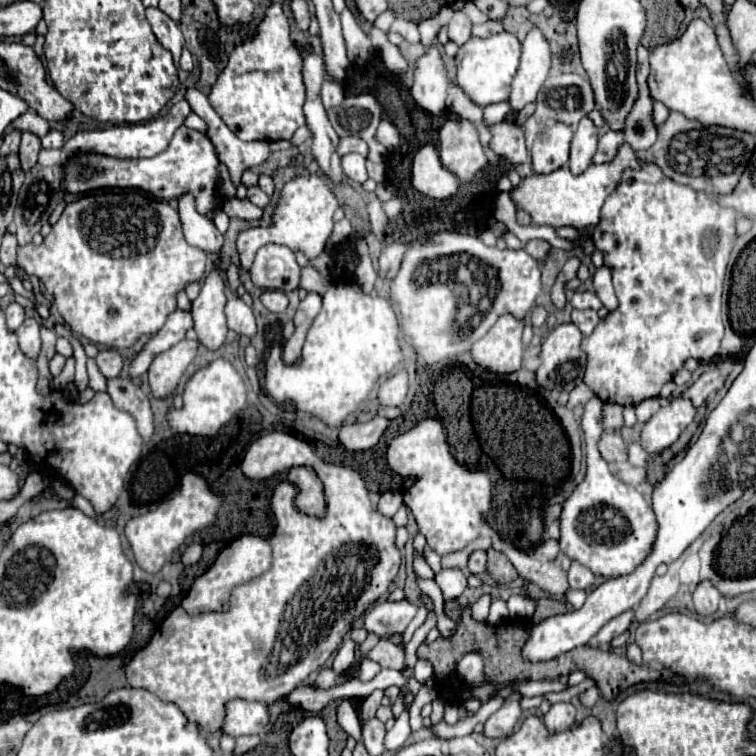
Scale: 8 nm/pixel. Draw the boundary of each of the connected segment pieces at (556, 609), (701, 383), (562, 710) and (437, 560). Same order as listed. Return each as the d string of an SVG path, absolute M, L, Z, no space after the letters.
M539 599L537 601L537 611L533 615L533 621L539 623L541 619L547 619L551 615L559 615L559 613L565 613L565 611L567 611L565 603L559 603L555 599Z
M717 369L715 371L707 371L689 389L685 389L681 393L681 397L689 399L695 407L699 407L709 395L715 395L723 387L723 383L725 383L725 379L719 375Z
M553 703L543 721L551 733L567 731L575 721L575 707L571 703Z
M425 545L425 549L423 549L423 555L425 555L425 561L427 561L427 565L437 573L437 571L441 571L441 557L429 547L429 545Z

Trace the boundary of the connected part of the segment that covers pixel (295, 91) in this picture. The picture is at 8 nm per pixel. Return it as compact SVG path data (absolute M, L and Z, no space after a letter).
M273 3L259 31L235 47L207 99L223 123L243 141L289 141L305 125L301 115L301 103L305 101L301 57L289 37L289 21L283 15L281 3Z

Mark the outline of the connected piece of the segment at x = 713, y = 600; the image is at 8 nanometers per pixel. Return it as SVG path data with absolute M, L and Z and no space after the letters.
M701 581L693 593L693 603L695 603L695 611L701 615L711 615L717 611L719 605L719 597L721 593L715 589L715 585L711 581Z

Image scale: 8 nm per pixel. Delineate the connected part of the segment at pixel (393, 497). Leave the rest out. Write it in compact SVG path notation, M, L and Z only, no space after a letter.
M383 493L381 499L379 499L379 505L377 505L377 511L385 517L393 517L395 511L403 505L403 497L401 493Z

